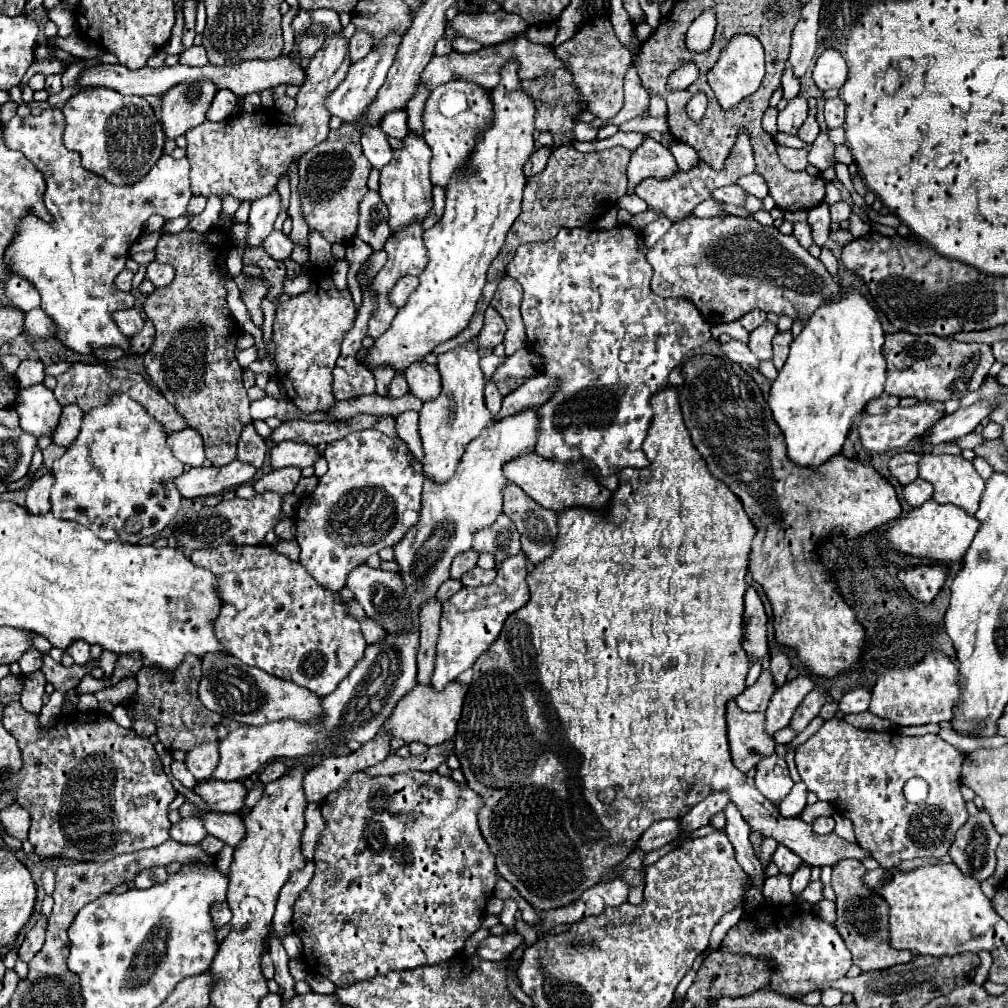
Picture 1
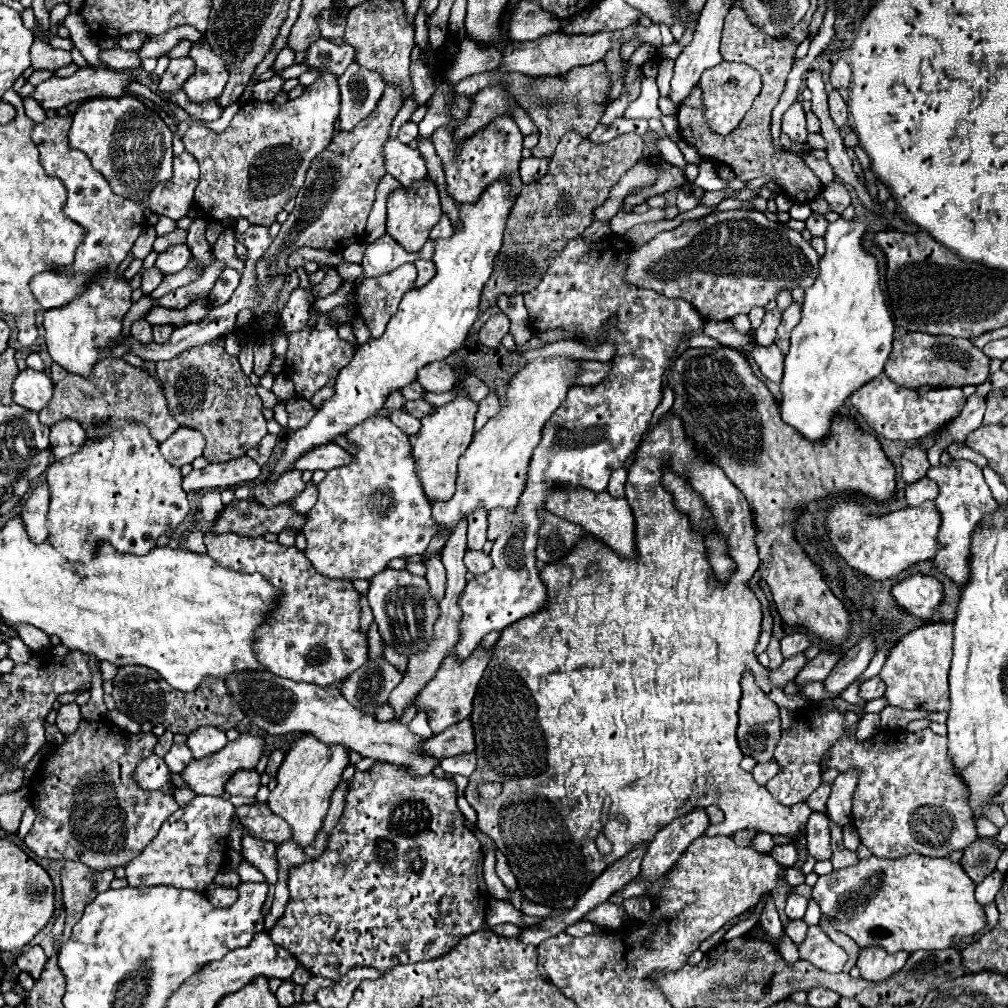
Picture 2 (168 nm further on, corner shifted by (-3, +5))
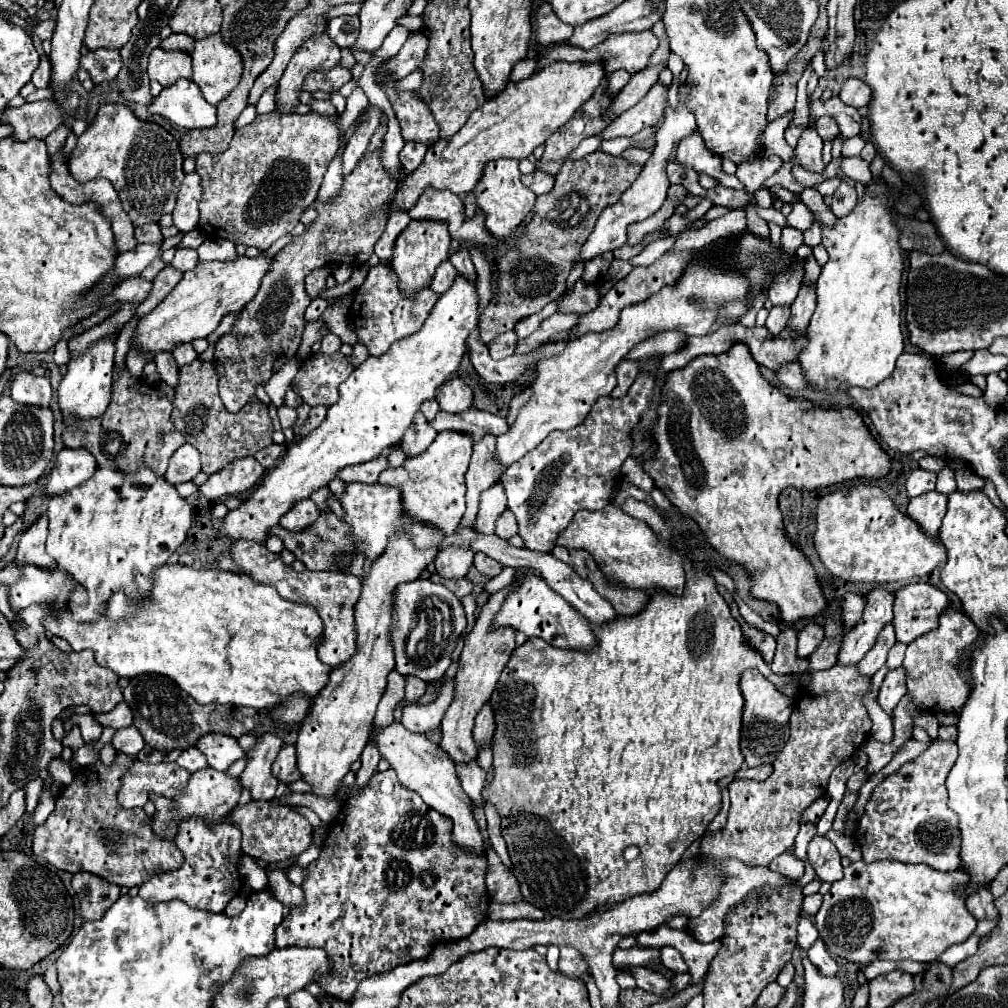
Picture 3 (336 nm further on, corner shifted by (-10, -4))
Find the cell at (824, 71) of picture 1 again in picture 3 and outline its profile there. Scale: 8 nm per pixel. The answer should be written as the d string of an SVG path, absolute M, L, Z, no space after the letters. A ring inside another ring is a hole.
M847 79L841 85L839 97L851 107L865 107L871 101L871 89L861 79Z

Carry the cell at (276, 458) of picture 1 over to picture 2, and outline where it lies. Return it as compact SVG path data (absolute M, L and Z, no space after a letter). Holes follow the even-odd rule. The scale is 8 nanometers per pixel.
M326 444L324 448L318 448L316 452L308 452L308 456L304 456L304 460L300 460L300 464L296 464L298 470L332 470L332 468L340 468L352 462L352 456L342 450L338 444Z

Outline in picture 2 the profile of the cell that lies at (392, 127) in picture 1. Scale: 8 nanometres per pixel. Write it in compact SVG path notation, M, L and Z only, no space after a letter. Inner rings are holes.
M414 122L402 124L402 128L400 128L400 132L398 132L398 140L400 140L402 144L410 144L416 136L418 136L418 126L416 126Z

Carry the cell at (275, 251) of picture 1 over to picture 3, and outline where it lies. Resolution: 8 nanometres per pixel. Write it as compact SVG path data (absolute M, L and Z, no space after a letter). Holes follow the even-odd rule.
M319 267L319 269L313 269L307 277L305 277L305 289L309 293L311 299L315 299L319 295L319 291L325 289L325 279L329 275L329 269L327 267Z

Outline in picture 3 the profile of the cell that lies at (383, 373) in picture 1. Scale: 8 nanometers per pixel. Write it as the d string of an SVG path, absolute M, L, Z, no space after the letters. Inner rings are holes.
M417 413L415 421L407 427L407 433L401 439L401 447L407 453L407 457L415 457L433 443L435 435L437 435L437 431L429 427L427 419L421 413Z

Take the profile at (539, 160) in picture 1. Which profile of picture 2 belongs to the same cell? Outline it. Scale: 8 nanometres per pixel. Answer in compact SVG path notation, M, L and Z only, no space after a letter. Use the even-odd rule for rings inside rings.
M526 158L520 162L520 178L524 184L540 180L548 170L548 158Z

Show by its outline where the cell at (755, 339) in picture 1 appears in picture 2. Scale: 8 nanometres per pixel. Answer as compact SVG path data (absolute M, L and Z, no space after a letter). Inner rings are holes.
M778 310L766 312L762 324L758 326L758 330L754 330L756 342L758 342L760 346L768 346L768 344L774 342L774 338L776 338L776 328L778 328L778 324L780 324L780 318L782 318L782 314L780 314Z

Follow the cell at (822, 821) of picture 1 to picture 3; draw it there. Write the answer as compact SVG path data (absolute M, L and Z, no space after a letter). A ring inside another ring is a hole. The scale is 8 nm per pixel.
M813 837L809 843L809 861L821 881L839 881L843 877L841 855L827 837Z

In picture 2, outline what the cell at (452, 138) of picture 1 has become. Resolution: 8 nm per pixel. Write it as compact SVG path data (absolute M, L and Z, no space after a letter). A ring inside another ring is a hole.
M456 94L450 108L452 108L452 122L440 130L436 130L432 142L436 146L438 156L442 158L444 172L446 172L446 182L448 182L448 194L458 202L458 204L474 204L480 194L496 180L506 180L512 184L510 196L516 198L522 190L522 180L518 176L518 164L522 160L522 132L518 130L516 122L510 116L500 116L492 122L492 126L476 132L472 138L464 140L464 144L454 150L454 140L452 132L456 130L456 124L460 124L460 118L468 114L470 108L470 96Z

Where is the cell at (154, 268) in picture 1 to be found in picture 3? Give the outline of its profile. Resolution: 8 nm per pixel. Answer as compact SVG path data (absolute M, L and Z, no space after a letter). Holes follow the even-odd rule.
M177 249L173 261L171 261L171 267L179 269L179 271L191 271L195 269L195 263L197 263L197 251L195 249Z

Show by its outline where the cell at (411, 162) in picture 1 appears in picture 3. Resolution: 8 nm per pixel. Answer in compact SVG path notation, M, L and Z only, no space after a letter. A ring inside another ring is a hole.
M411 221L403 233L399 233L391 257L391 267L399 277L399 287L411 295L417 289L429 287L431 275L435 273L437 265L447 259L447 249L449 249L451 235L447 233L447 223L443 221Z

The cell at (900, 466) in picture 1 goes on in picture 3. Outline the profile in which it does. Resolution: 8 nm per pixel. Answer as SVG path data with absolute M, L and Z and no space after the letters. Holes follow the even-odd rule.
M915 469L909 477L907 477L907 495L909 497L917 497L921 493L933 491L935 489L935 481L937 481L937 473L933 471L925 471L925 469Z

